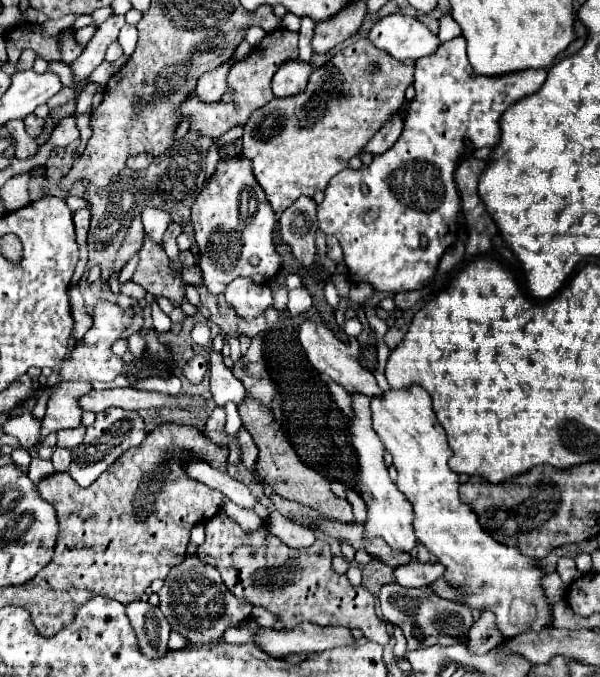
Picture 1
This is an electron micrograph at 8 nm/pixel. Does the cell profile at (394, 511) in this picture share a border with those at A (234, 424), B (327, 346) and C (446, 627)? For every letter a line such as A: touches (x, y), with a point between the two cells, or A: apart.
A: apart
B: touches (363, 394)
C: apart

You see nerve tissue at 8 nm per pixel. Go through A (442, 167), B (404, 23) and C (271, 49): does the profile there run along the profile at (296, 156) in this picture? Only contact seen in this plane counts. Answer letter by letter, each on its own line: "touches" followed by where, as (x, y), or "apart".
A: touches (334, 175)
B: touches (387, 52)
C: touches (257, 109)

